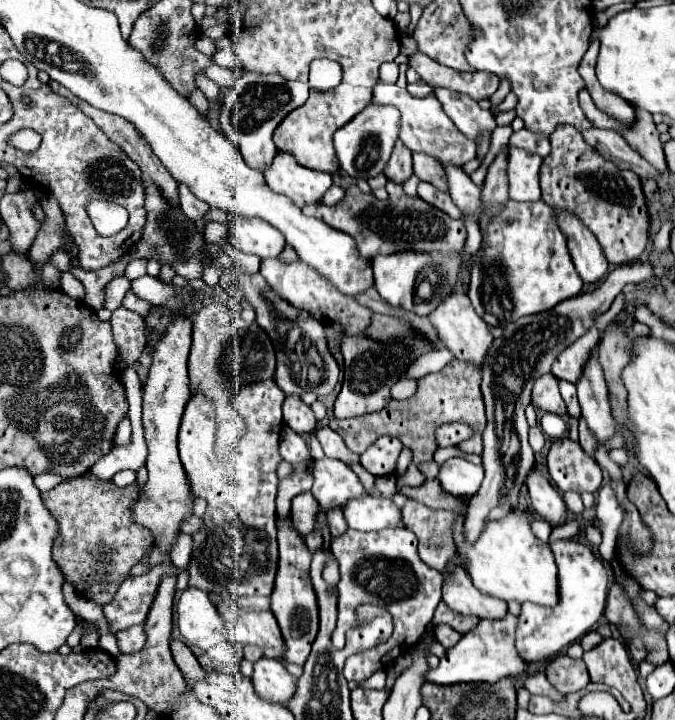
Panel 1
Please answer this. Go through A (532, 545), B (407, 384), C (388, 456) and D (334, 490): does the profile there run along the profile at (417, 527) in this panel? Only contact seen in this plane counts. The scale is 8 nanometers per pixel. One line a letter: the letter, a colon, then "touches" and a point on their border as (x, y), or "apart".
A: touches (452, 531)
B: apart
C: apart
D: apart

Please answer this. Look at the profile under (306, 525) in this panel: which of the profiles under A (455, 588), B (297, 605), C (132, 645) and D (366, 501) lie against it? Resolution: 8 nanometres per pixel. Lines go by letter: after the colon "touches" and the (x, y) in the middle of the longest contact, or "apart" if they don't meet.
A: apart
B: touches (296, 527)
C: apart
D: apart

